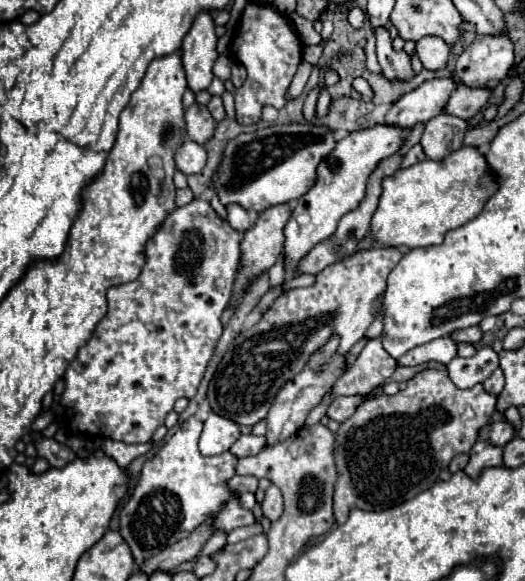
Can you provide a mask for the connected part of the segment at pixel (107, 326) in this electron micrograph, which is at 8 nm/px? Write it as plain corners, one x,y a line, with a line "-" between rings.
193,199
191,203
187,203
183,207
177,207
165,219
165,223
161,225
161,229
147,241
147,261
145,261
145,267
143,267
141,275
135,281
131,281
131,283
117,285
117,287
111,287
107,291
109,313
99,321
99,325
95,327
89,343
79,349
75,361
67,367
67,373
65,373
65,391
61,395
61,403
67,409
71,429
83,431
83,433
89,433
89,435
97,435
97,437
111,437
111,439
125,441
125,443
145,443
145,441
149,441
153,437
155,429
165,423
167,413
173,411
175,401
179,397
191,399
197,393
197,387
201,383
205,367
207,367
207,363
209,363
209,359
213,355
213,349
215,349
215,345
217,345
217,341
221,337
221,331
223,331
223,327
219,323
219,317
227,309
227,305
231,301
233,283
235,283
235,275
237,275
237,269
239,269
239,261
241,261
241,233
237,229
233,229
225,219
221,219
215,213
215,209
211,207
209,201

